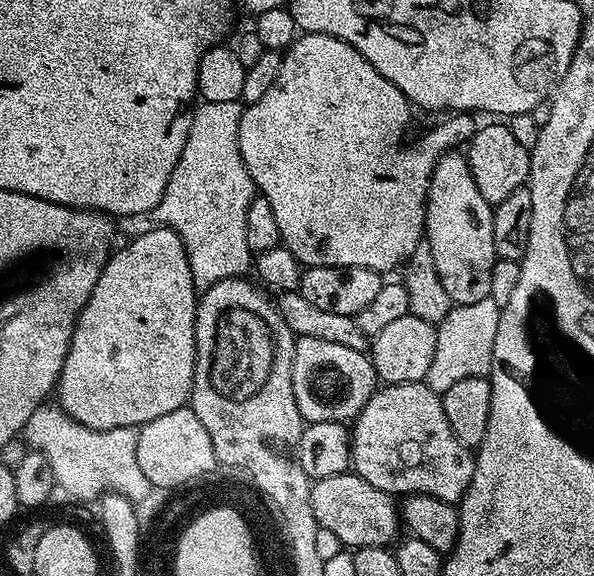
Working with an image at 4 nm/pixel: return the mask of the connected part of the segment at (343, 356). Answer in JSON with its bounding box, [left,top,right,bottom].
[292,336,378,423]

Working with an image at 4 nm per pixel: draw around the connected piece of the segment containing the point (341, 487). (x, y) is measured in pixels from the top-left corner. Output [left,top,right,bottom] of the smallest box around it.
[310,470,402,550]

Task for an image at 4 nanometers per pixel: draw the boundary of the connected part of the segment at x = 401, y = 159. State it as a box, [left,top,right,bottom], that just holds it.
[238,32,478,274]

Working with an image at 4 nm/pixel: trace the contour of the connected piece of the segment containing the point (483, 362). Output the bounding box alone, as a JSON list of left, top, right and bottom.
[423,299,500,394]

